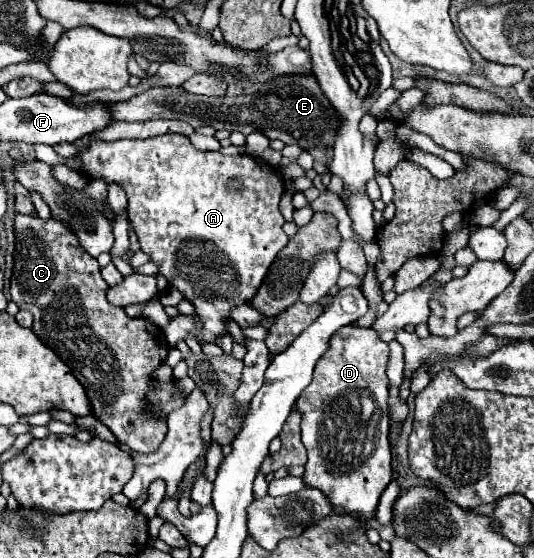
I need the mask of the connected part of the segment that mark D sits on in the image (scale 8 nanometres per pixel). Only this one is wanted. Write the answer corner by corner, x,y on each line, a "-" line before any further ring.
345,326
341,330
337,330
337,334
333,334
333,342
329,342
329,350
325,350
325,358
321,358
321,362
317,362
317,370
313,372
313,382
301,392
301,398
297,400
297,408
303,414
303,422
301,422
301,432
303,432
303,444
307,448
307,464
305,464
305,476
303,482
309,488
317,488
321,490
333,508
343,510
345,514
355,514
357,522
361,528
367,528
367,520
375,514
379,498
383,494
383,490
387,488
387,484
393,480
393,470
391,470
391,446
389,446
389,416
387,416
387,398
389,398
389,378
385,374
387,368
387,360
389,360
389,346
377,336
377,332
373,332
371,328
359,328
359,326

